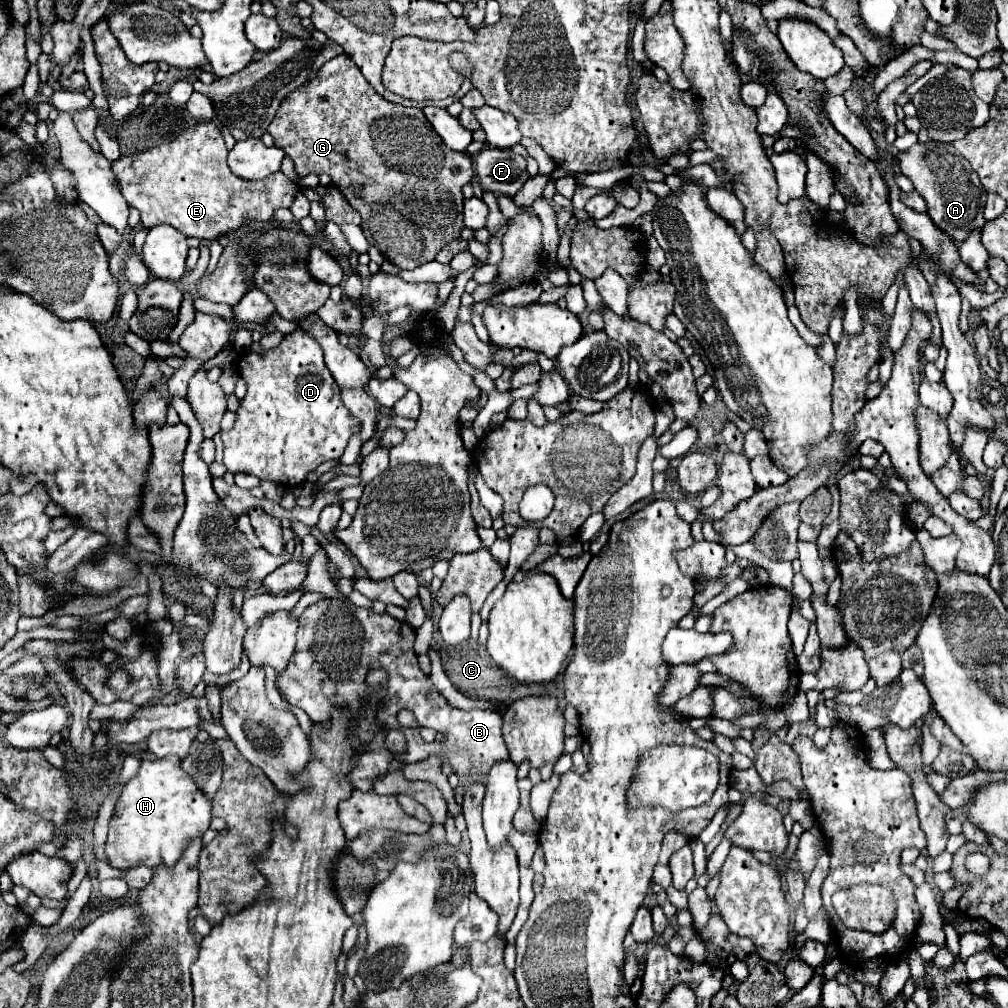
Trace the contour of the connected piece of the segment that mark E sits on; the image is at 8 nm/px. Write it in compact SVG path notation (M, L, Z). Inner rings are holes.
M200 121L168 143L142 153L122 155L112 161L112 173L130 207L140 211L146 229L168 223L186 237L200 241L218 239L252 219L266 221L276 209L292 205L298 185L284 173L278 171L260 181L246 181L228 169L226 155L228 149L218 125L214 121Z

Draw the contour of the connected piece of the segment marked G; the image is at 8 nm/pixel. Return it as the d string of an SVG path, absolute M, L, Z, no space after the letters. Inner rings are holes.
M338 55L330 61L326 61L320 71L316 73L314 79L310 79L306 85L302 85L300 89L296 89L294 93L290 93L288 97L284 97L284 101L280 103L280 109L276 113L276 117L272 119L272 123L268 125L268 133L274 137L274 145L284 149L284 153L294 161L294 169L298 173L298 177L306 177L308 173L328 173L332 179L332 185L346 197L346 201L362 215L362 229L366 239L380 249L380 253L384 257L388 257L396 267L400 269L416 269L422 263L428 263L436 257L436 253L452 239L460 237L462 231L462 213L460 213L460 205L464 201L462 195L462 187L466 183L470 183L472 175L474 175L474 167L470 165L470 157L466 153L456 153L452 149L448 149L444 145L444 141L440 141L438 133L432 129L432 125L428 123L428 119L424 117L422 109L414 109L414 107L402 107L402 105L394 105L386 99L382 99L364 79L364 75L360 73L360 69L356 67L356 63L348 57L348 55Z

